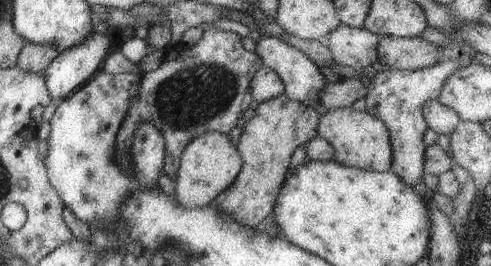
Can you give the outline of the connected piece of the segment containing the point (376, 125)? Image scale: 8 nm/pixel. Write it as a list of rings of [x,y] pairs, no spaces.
[[[352,106],[330,108],[318,116],[316,133],[326,139],[334,149],[336,162],[352,168],[384,172],[390,169],[392,147],[385,124],[369,112],[357,111]]]

